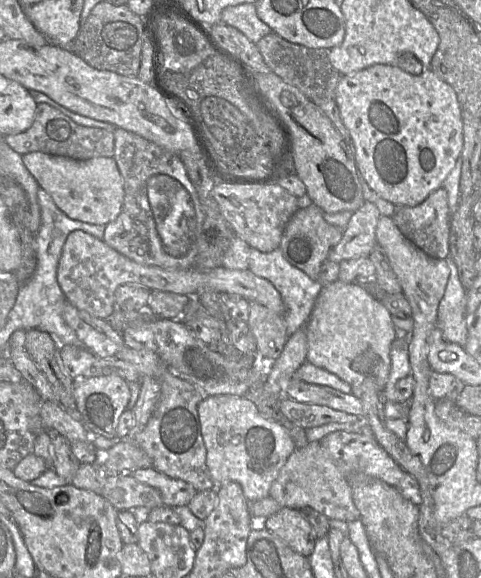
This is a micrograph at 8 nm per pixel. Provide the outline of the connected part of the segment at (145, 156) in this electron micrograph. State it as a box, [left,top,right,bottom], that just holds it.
[29,90,205,270]

